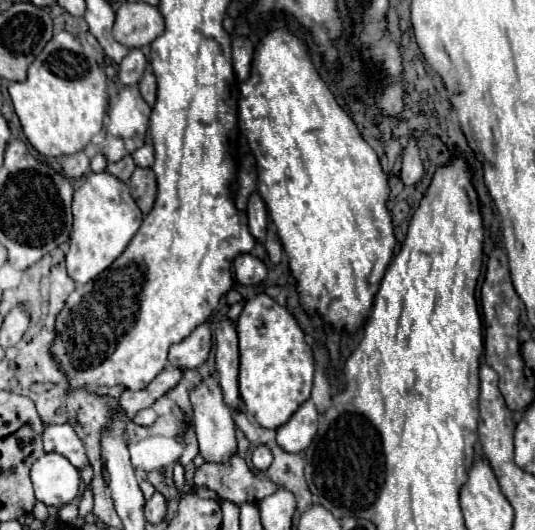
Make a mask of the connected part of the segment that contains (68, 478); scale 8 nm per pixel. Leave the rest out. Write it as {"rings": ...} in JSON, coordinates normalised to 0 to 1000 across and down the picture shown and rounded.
{"rings":[[[86,855],[56,889],[67,942],[82,953],[120,957],[150,930],[150,889],[112,855]]]}

